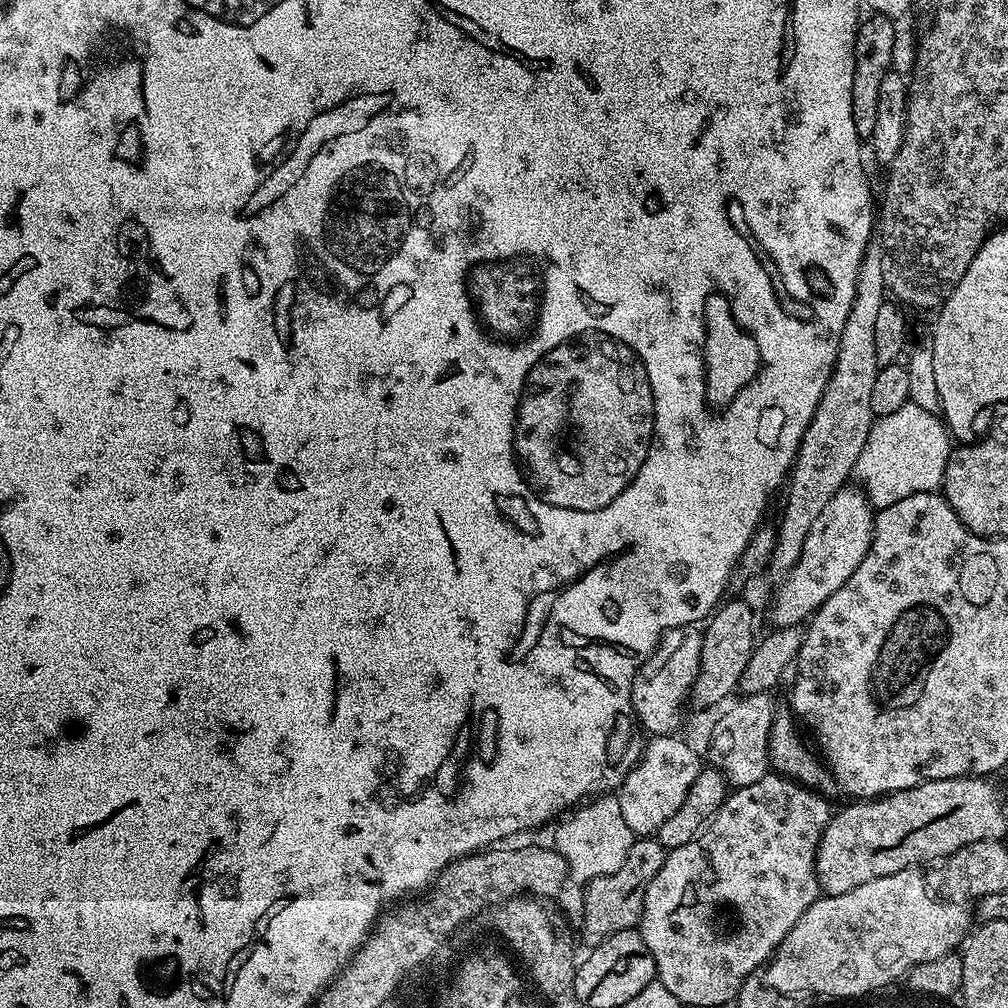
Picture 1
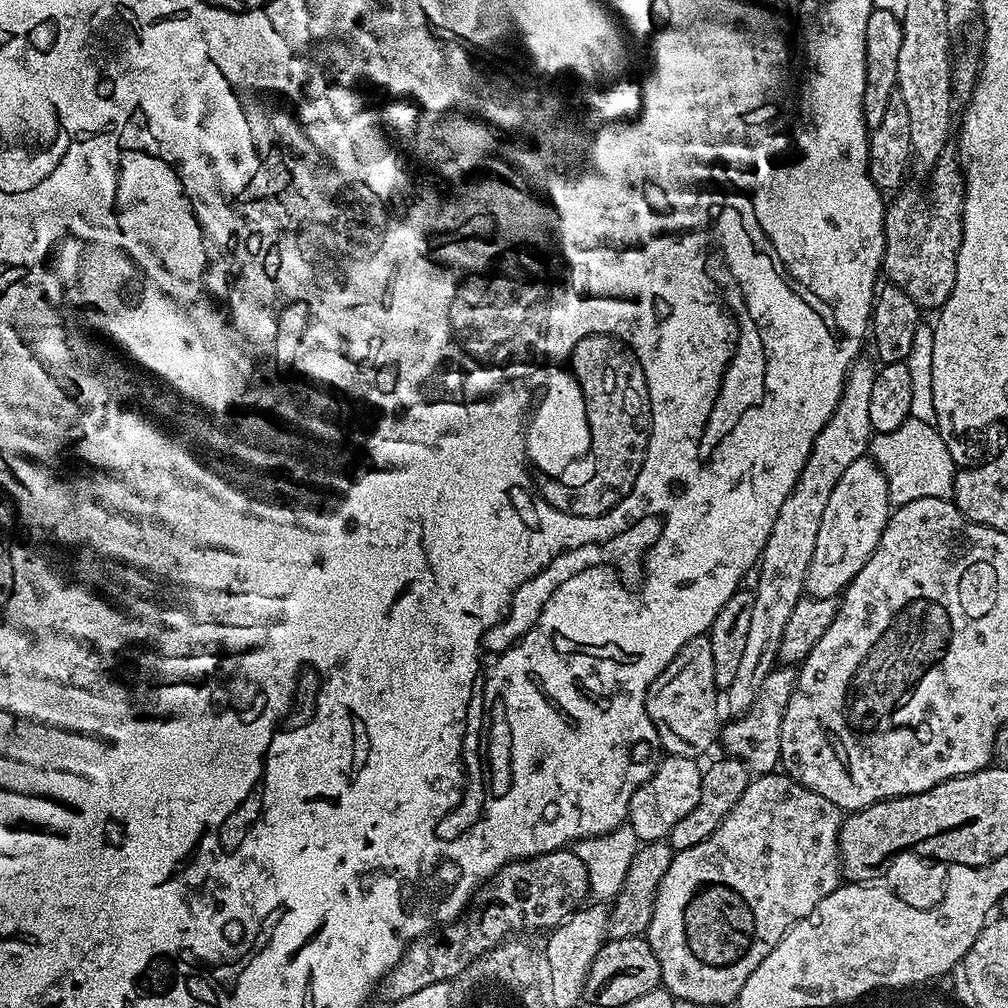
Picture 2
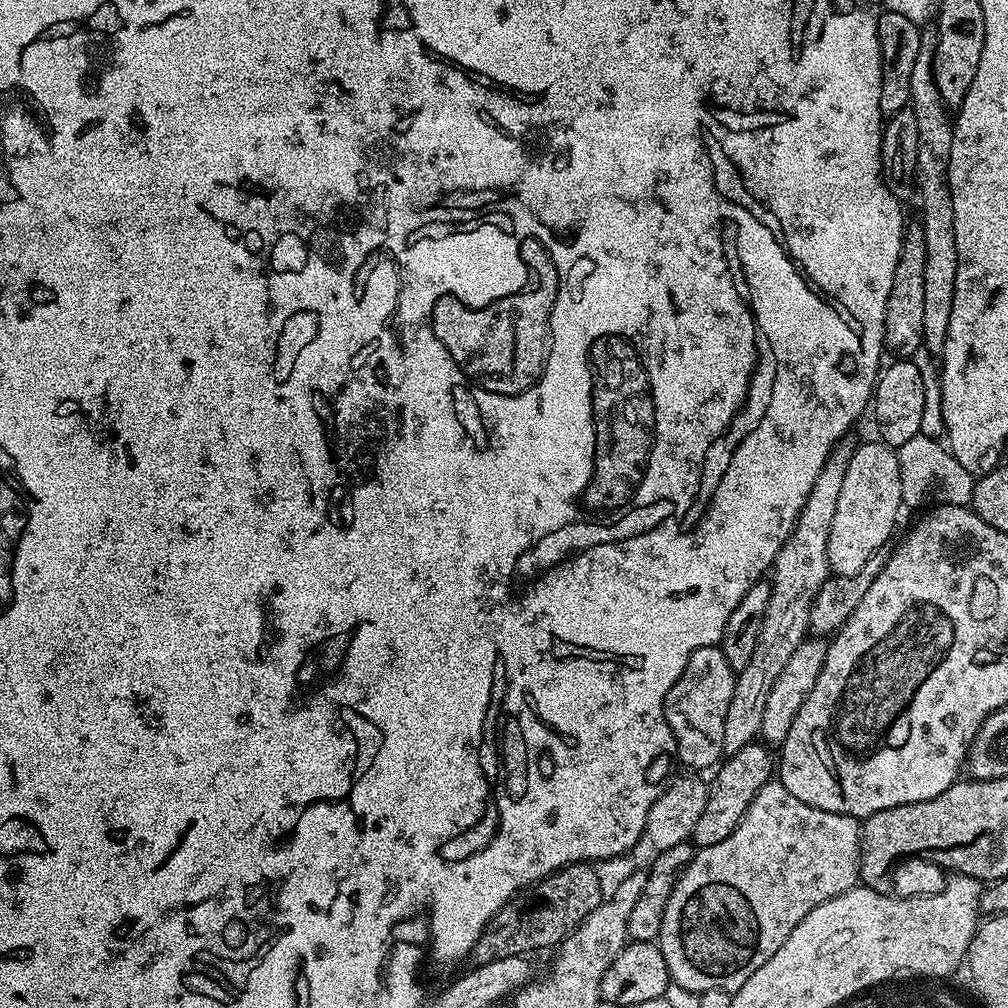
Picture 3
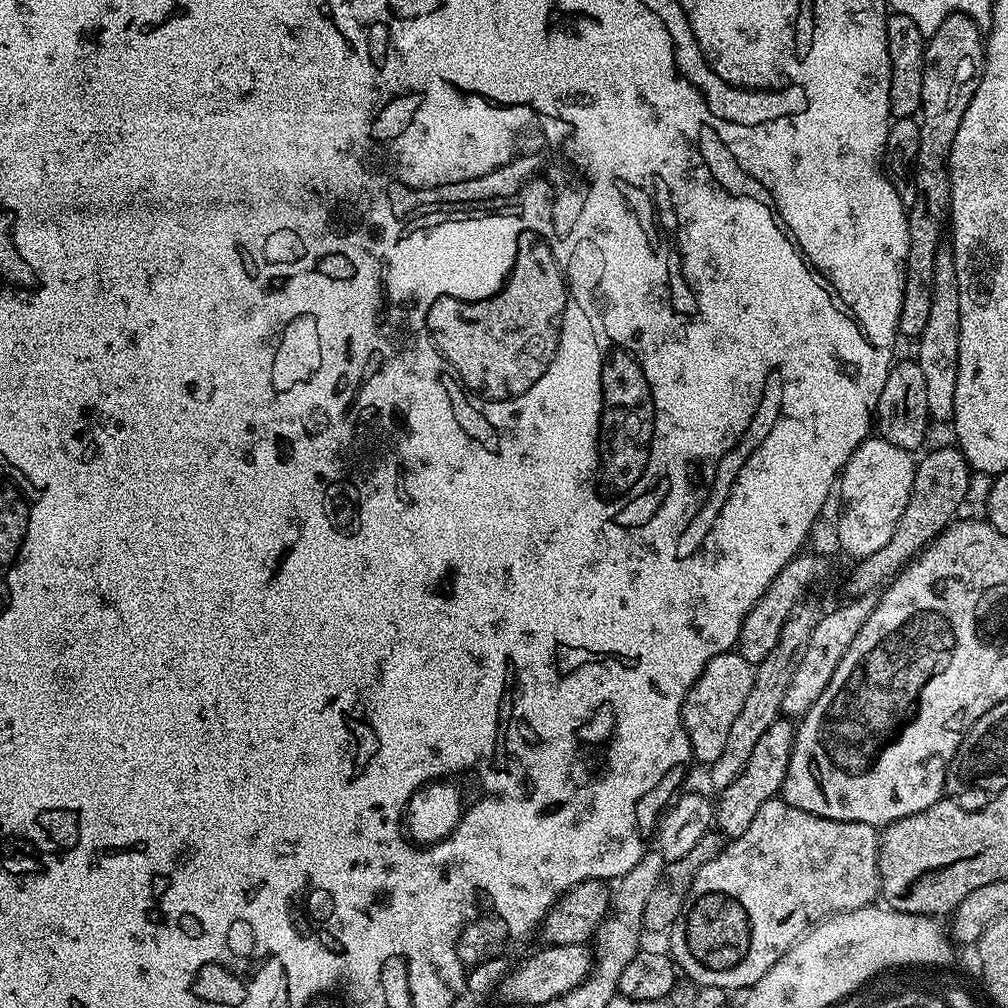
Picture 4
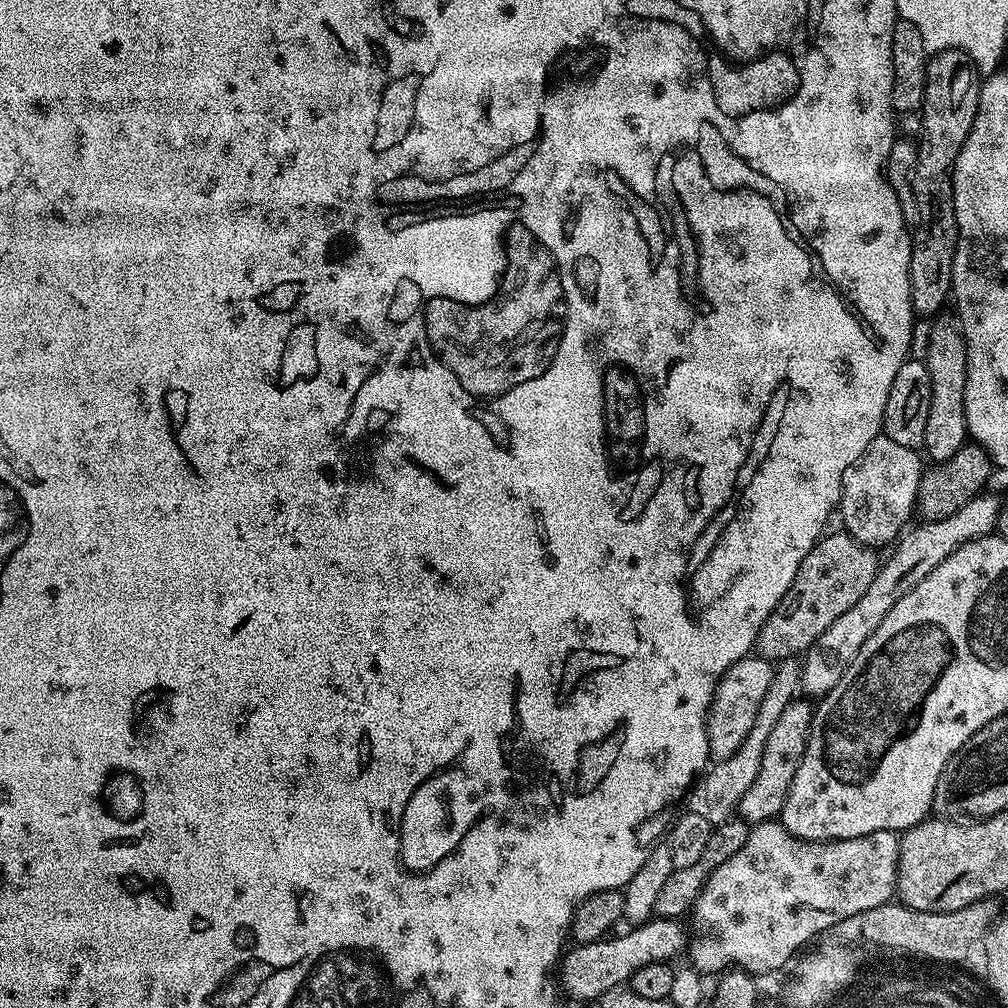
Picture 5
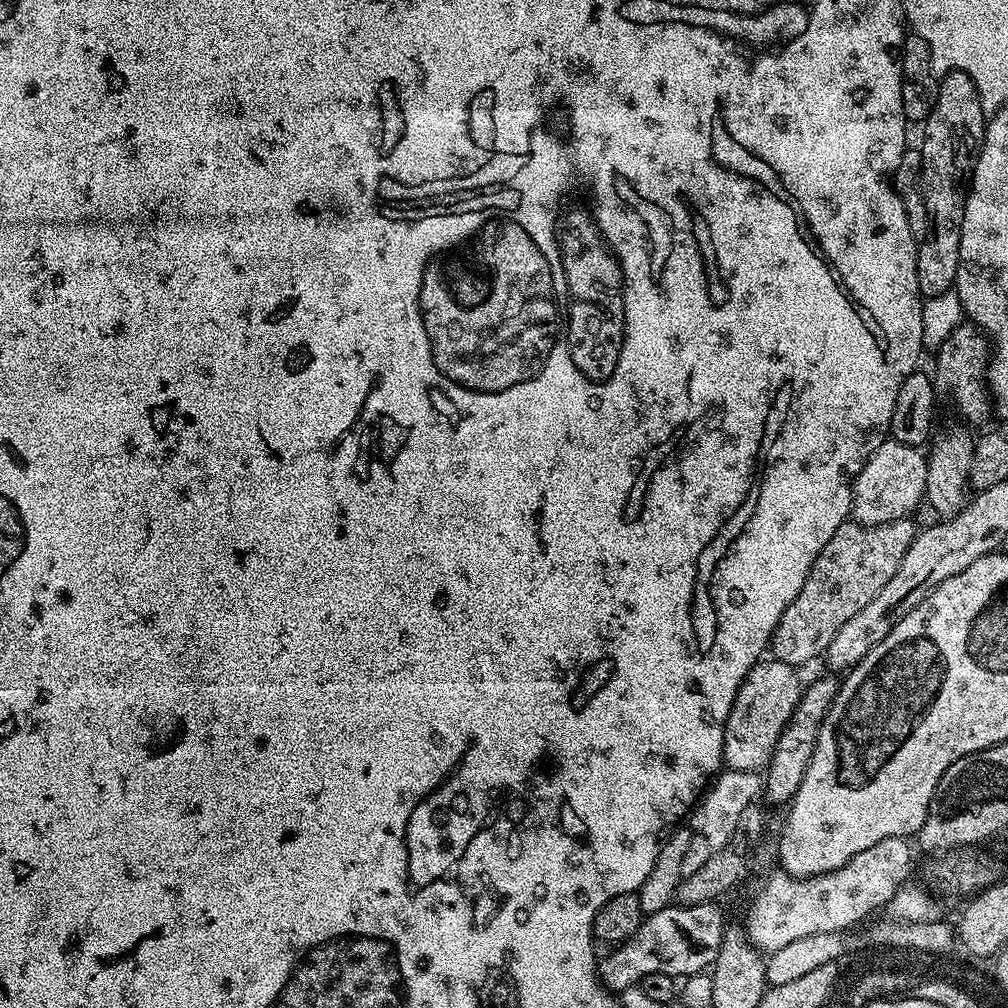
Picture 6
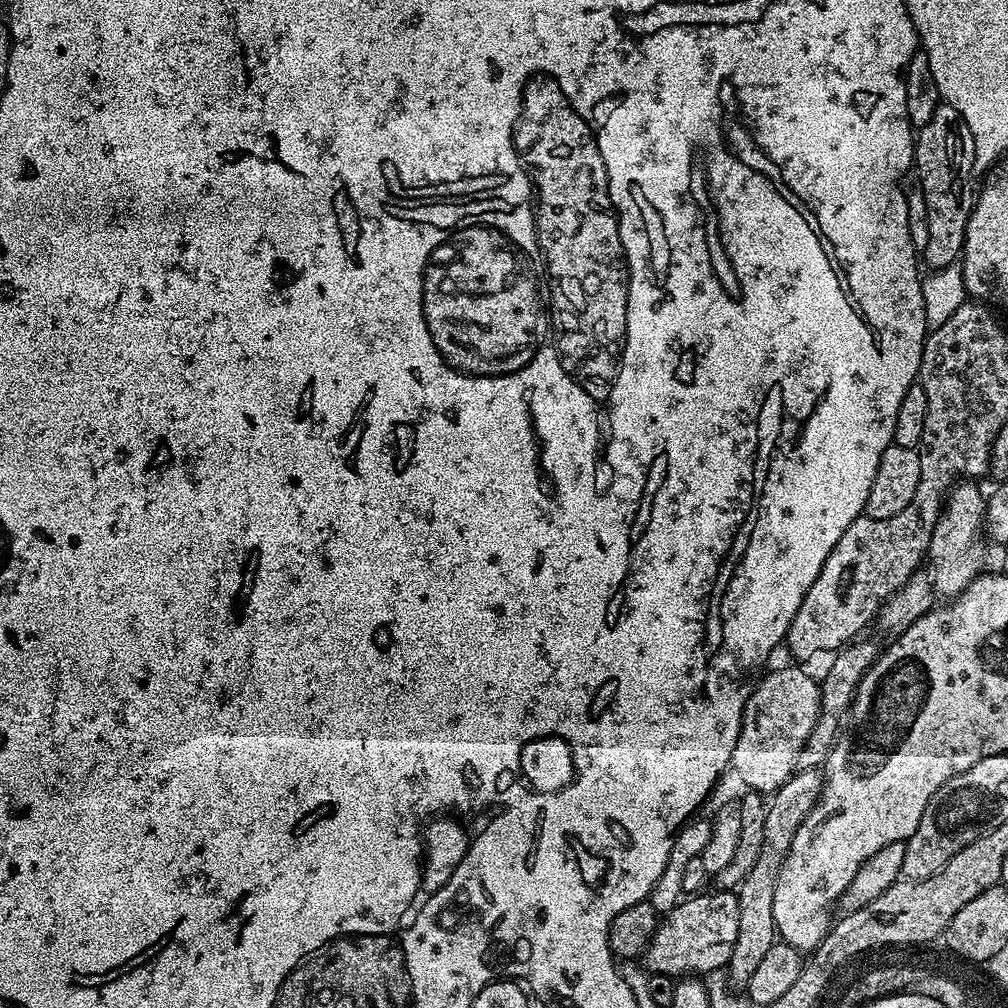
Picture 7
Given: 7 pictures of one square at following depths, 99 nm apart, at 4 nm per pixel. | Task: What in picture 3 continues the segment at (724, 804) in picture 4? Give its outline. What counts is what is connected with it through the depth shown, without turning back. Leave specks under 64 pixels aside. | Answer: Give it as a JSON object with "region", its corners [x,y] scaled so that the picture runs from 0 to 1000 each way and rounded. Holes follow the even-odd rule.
{"region":[[[757,737],[741,738],[736,740],[736,744],[725,747],[709,763],[710,771],[702,778],[700,801],[692,811],[692,819],[688,819],[685,830],[686,836],[691,842],[708,839],[708,835],[717,835],[720,831],[724,831],[724,827],[728,827],[728,823],[732,819],[732,815],[736,815],[744,796],[748,796],[748,788],[752,788],[752,784],[756,784],[756,780],[760,780],[763,774],[767,773],[768,750],[767,747],[765,750],[761,745],[765,746]]]}

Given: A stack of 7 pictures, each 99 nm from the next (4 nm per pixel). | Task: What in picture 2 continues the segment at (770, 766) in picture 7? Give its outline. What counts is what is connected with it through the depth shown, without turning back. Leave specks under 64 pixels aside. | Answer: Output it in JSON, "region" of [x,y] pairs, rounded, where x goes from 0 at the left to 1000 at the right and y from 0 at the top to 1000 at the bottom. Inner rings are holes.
{"region":[[[701,630],[690,631],[673,645],[665,661],[643,683],[641,704],[653,724],[655,741],[662,749],[694,752],[697,746],[705,744],[706,737],[711,737],[716,713],[710,689],[708,645],[704,645]]]}

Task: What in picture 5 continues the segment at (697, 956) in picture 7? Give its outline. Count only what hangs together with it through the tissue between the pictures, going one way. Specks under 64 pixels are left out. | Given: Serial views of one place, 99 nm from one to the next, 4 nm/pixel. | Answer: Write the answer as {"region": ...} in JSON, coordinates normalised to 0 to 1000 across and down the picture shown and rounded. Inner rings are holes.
{"region":[[[648,911],[639,917],[624,920],[624,925],[616,929],[607,927],[584,937],[564,939],[554,957],[555,979],[571,992],[591,992],[594,988],[602,989],[610,985],[616,978],[622,977],[627,967],[637,962],[637,958],[667,954],[670,948],[680,947],[685,929],[677,918],[675,913]]]}

